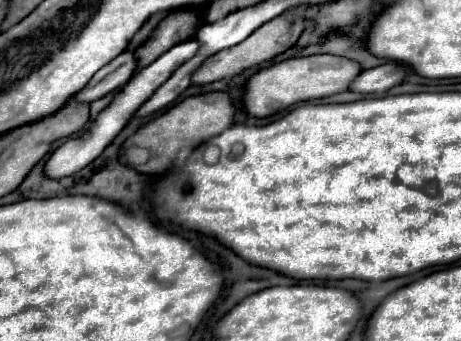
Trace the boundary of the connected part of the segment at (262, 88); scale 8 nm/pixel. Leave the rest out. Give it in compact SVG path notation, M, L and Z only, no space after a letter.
M322 54L322 56L308 56L308 58L290 58L260 70L248 80L244 106L248 114L256 118L268 118L282 110L288 110L288 106L294 106L298 102L318 100L338 92L346 92L350 88L350 82L354 82L354 78L360 72L362 68L358 62L342 56Z

